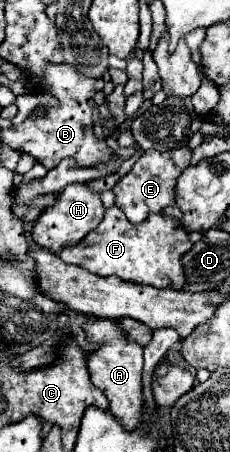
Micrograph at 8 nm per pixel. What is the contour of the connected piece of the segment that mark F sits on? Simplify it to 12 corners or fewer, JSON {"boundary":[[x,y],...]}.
{"boundary":[[116,208],[58,256],[96,276],[182,290],[178,220]]}

